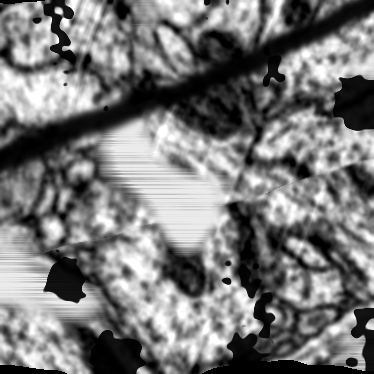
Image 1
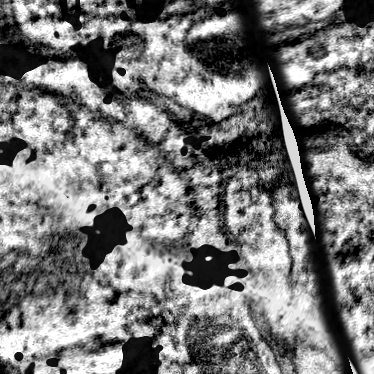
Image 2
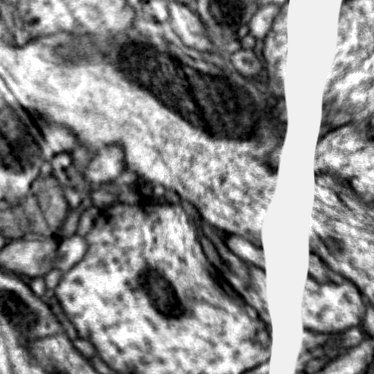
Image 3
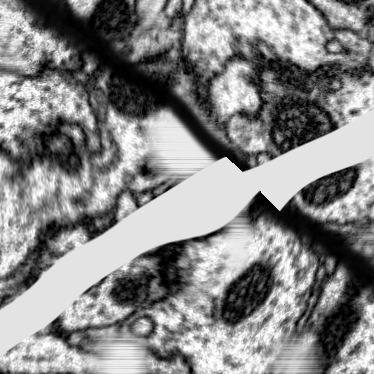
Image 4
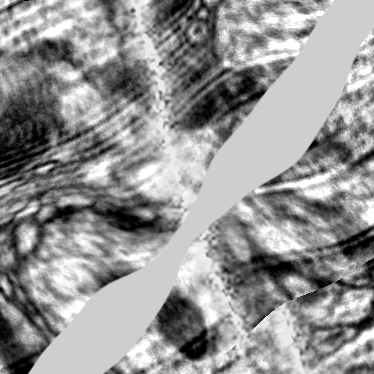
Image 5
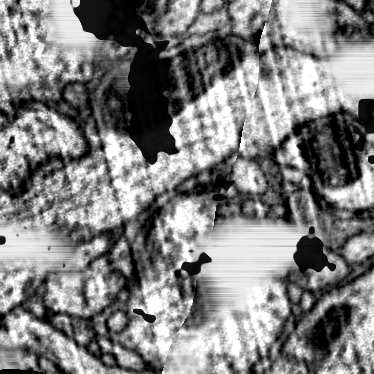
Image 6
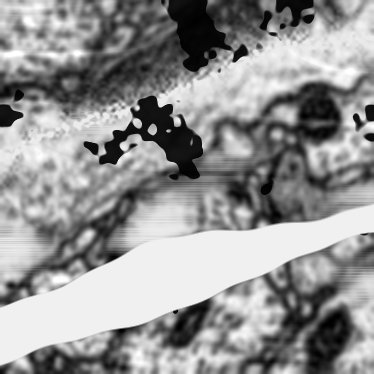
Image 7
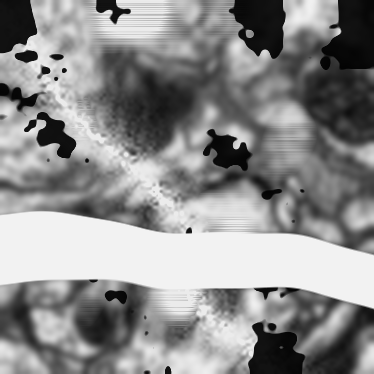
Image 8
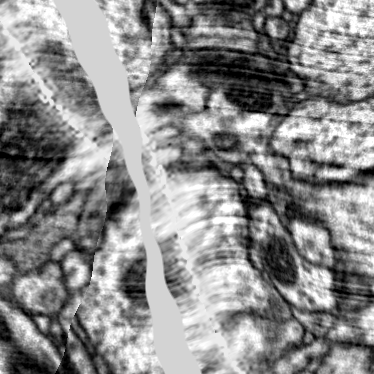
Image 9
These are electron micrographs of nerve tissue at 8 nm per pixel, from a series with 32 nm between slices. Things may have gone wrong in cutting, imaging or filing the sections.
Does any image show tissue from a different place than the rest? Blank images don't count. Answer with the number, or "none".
2

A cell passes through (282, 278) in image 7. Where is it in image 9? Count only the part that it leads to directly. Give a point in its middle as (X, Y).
(76, 266)

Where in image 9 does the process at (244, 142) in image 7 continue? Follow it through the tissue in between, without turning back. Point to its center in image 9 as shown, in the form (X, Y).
(177, 94)

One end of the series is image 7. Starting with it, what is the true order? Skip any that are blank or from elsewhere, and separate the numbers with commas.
7, 3, 6, 1, 5, 4, 8, 9

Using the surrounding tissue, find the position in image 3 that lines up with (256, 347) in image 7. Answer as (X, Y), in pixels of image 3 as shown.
(83, 325)

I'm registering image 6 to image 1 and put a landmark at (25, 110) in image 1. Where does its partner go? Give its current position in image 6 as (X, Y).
(332, 94)

